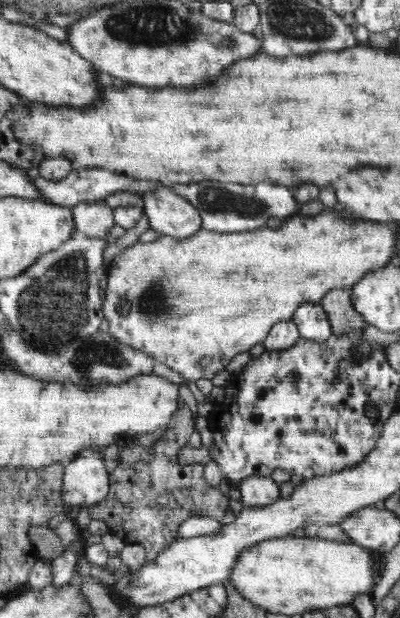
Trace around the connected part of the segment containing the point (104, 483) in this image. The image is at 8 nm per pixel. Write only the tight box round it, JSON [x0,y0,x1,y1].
[60,449,110,511]

